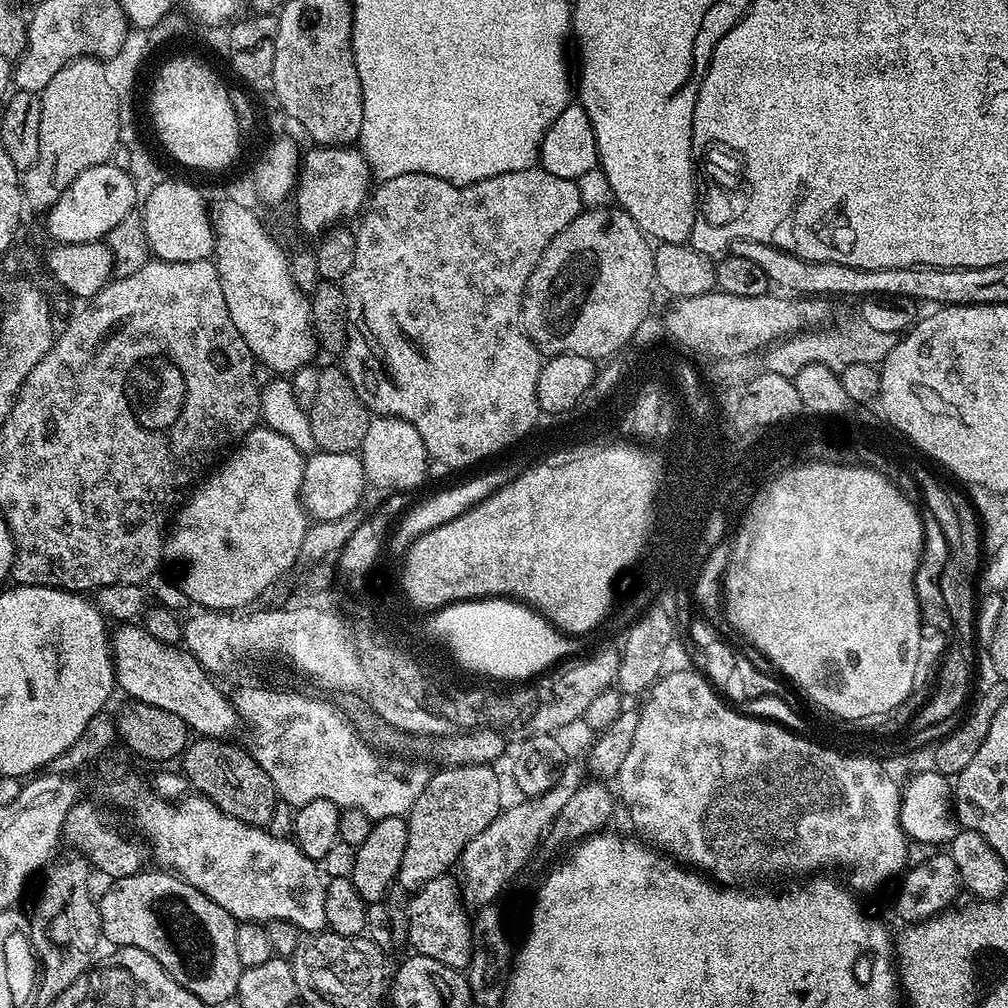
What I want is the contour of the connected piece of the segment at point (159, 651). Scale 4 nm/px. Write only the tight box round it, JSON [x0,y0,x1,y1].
[111,622,238,738]

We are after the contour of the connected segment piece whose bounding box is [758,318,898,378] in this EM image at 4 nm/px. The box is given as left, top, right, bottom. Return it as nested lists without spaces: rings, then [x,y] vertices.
[[[859,318],[846,321],[841,328],[832,327],[808,330],[771,345],[759,357],[759,367],[770,374],[794,378],[798,370],[802,370],[802,366],[807,364],[821,364],[837,370],[855,364],[879,365],[890,354],[890,350],[894,350],[898,339],[897,333],[886,334],[883,330],[874,330],[874,326],[869,326],[865,320]]]

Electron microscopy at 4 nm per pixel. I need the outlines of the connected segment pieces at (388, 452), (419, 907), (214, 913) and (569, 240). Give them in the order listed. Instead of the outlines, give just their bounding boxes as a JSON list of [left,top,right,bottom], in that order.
[[359,415,430,493],[407,874,473,969],[99,871,242,1006],[520,206,656,358]]

